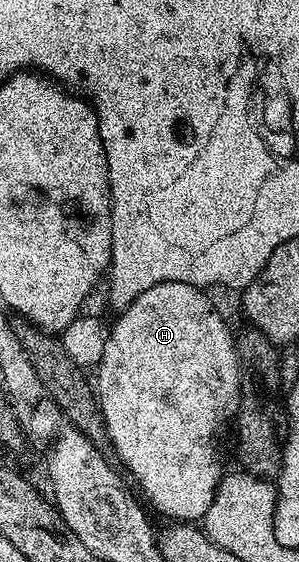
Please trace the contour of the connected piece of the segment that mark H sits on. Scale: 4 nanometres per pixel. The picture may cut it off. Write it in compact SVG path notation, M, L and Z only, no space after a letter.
M183 280L171 282L159 282L151 289L145 289L141 297L137 297L130 306L124 308L118 315L119 320L108 330L105 350L102 353L102 361L97 368L97 381L95 391L99 400L100 411L106 425L107 435L111 439L114 454L119 454L119 459L131 470L133 478L139 482L139 487L151 498L151 503L163 515L168 515L171 521L199 521L209 509L209 505L215 499L215 491L219 487L219 480L224 474L224 460L219 458L214 447L214 430L218 430L219 424L227 419L235 407L236 401L236 376L234 352L230 339L227 337L225 323L218 315L217 309L207 299L206 290L187 285Z

